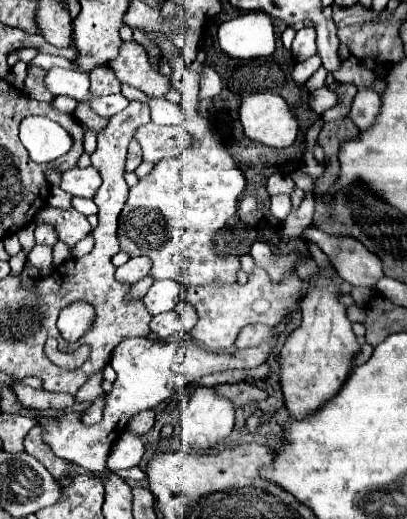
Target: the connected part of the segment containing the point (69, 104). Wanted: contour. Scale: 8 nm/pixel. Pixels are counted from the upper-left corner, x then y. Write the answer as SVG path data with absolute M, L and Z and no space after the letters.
M59 95L59 97L53 99L53 105L55 105L59 111L71 115L71 113L75 111L75 107L77 107L77 101L75 101L73 97L69 97L69 95Z

